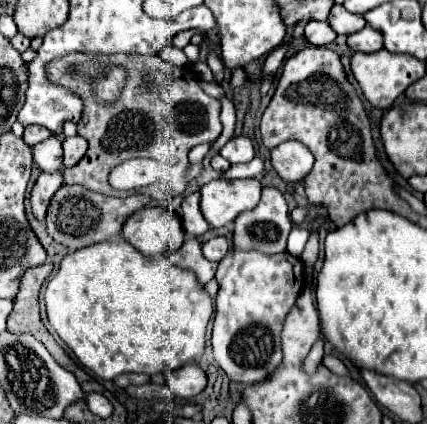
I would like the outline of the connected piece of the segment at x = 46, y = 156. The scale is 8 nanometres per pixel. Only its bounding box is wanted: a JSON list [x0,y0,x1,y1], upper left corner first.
[32,136,62,172]

